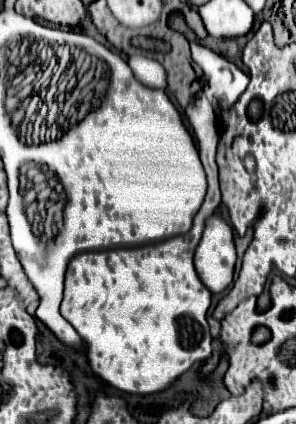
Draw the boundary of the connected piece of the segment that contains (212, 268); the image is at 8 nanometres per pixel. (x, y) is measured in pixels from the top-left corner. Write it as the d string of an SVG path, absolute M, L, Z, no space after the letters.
M219 215L207 217L203 237L195 251L199 279L211 293L223 293L233 281L235 261L237 253L231 225Z

